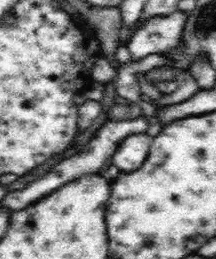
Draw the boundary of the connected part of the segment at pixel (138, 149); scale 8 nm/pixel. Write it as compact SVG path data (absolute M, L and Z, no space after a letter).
M137 132L127 135L116 148L110 163L116 165L120 172L131 172L142 167L147 158L152 136L146 132Z

